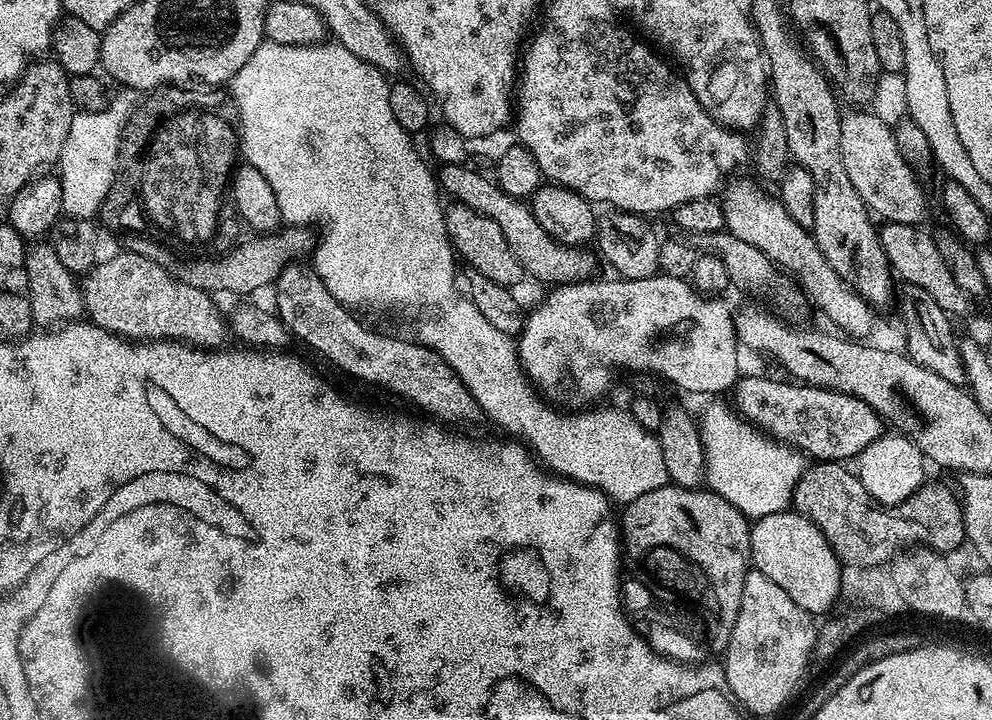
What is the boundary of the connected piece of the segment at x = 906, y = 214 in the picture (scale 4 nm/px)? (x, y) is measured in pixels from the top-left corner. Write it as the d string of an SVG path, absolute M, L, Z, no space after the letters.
M843 111L840 117L839 144L842 146L846 174L873 215L892 224L919 225L924 222L926 198L915 178L915 171L898 150L891 125L880 120L873 112L858 114Z

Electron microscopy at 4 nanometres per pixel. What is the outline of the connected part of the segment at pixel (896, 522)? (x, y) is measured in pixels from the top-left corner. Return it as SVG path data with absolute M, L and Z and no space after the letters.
M819 461L809 465L799 482L796 483L795 492L792 495L792 506L793 509L800 513L800 515L807 517L812 520L820 530L822 530L823 536L828 542L830 542L831 548L834 550L837 557L839 557L843 565L856 565L856 566L878 566L885 565L888 561L893 559L894 553L896 551L905 549L904 546L919 546L931 549L937 553L941 554L951 554L950 552L958 549L961 544L965 543L966 537L964 535L964 513L962 506L959 502L959 497L957 493L952 489L952 491L944 484L938 484L936 482L927 481L919 489L917 489L910 497L907 498L903 503L899 504L895 510L888 508L880 508L879 504L873 498L872 495L864 488L861 484L857 473L854 473L851 469L850 471L846 469L843 463L837 461Z

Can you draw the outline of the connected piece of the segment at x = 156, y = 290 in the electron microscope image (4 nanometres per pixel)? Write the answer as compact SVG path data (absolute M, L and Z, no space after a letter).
M121 250L109 260L101 259L79 277L78 283L84 311L91 323L133 342L179 340L205 350L216 350L230 336L225 317L222 312L220 316L209 293L177 280L165 265L142 258L142 254Z

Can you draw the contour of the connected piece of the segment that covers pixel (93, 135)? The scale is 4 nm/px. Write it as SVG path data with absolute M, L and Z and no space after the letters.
M116 102L109 103L109 106L105 112L82 112L77 111L73 115L72 121L70 122L70 134L66 134L66 142L62 146L60 151L60 159L58 161L58 175L60 178L60 185L62 186L62 206L64 207L63 215L65 217L74 219L74 220L90 220L93 219L99 213L102 202L106 198L106 194L113 186L113 181L108 180L108 168L110 172L110 165L115 161L116 156L120 152L120 135L124 129L124 123L128 121L129 109L127 107L123 108L122 105L116 104Z

